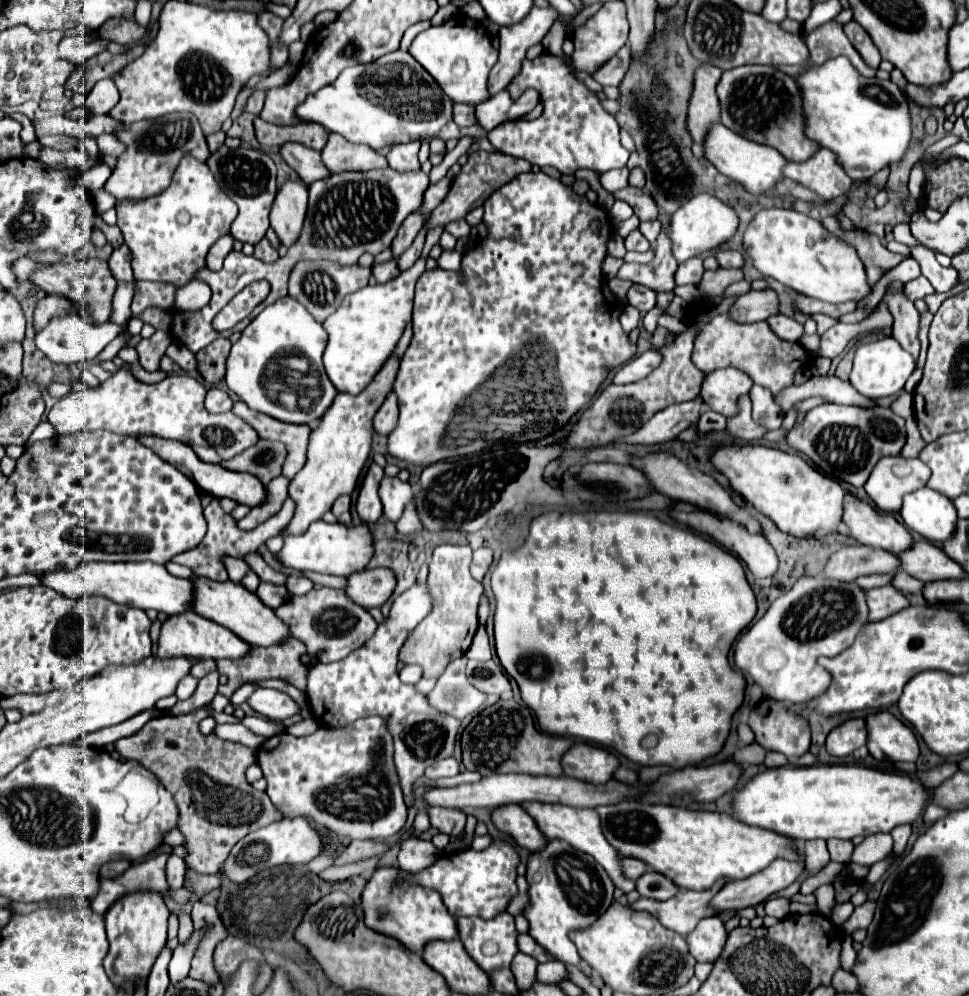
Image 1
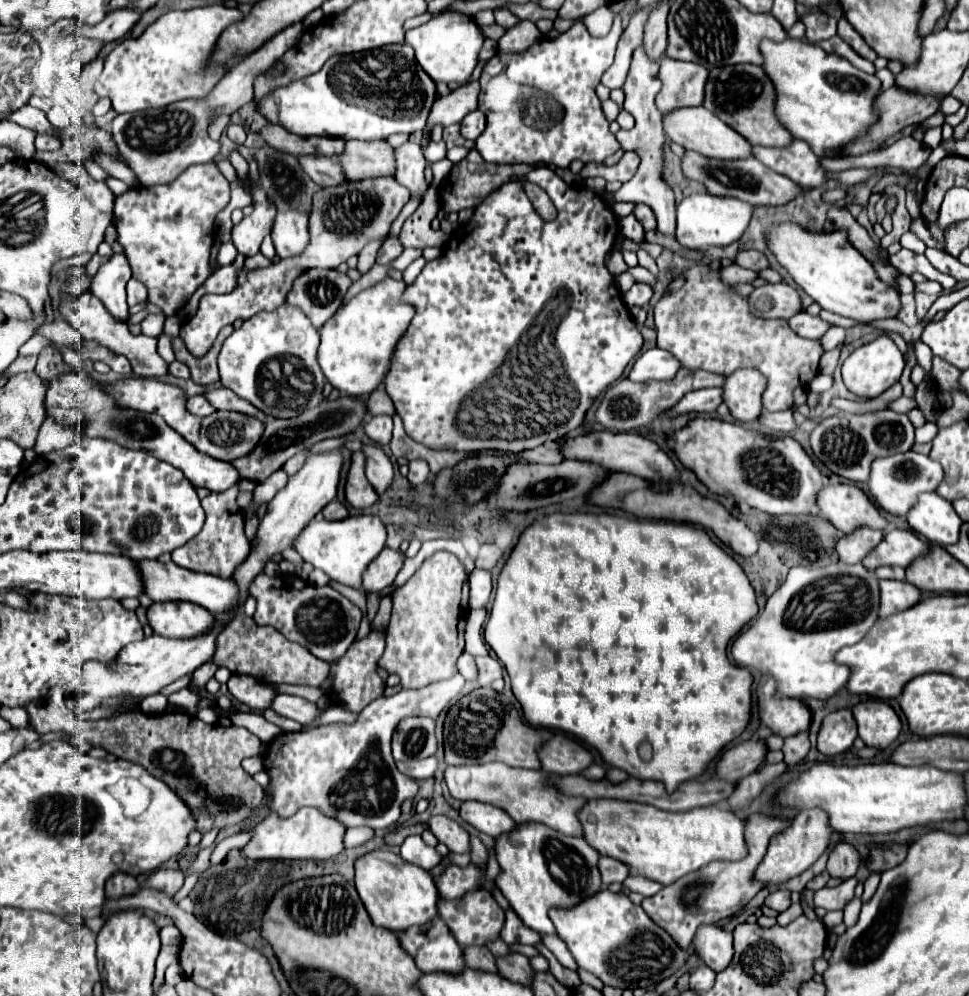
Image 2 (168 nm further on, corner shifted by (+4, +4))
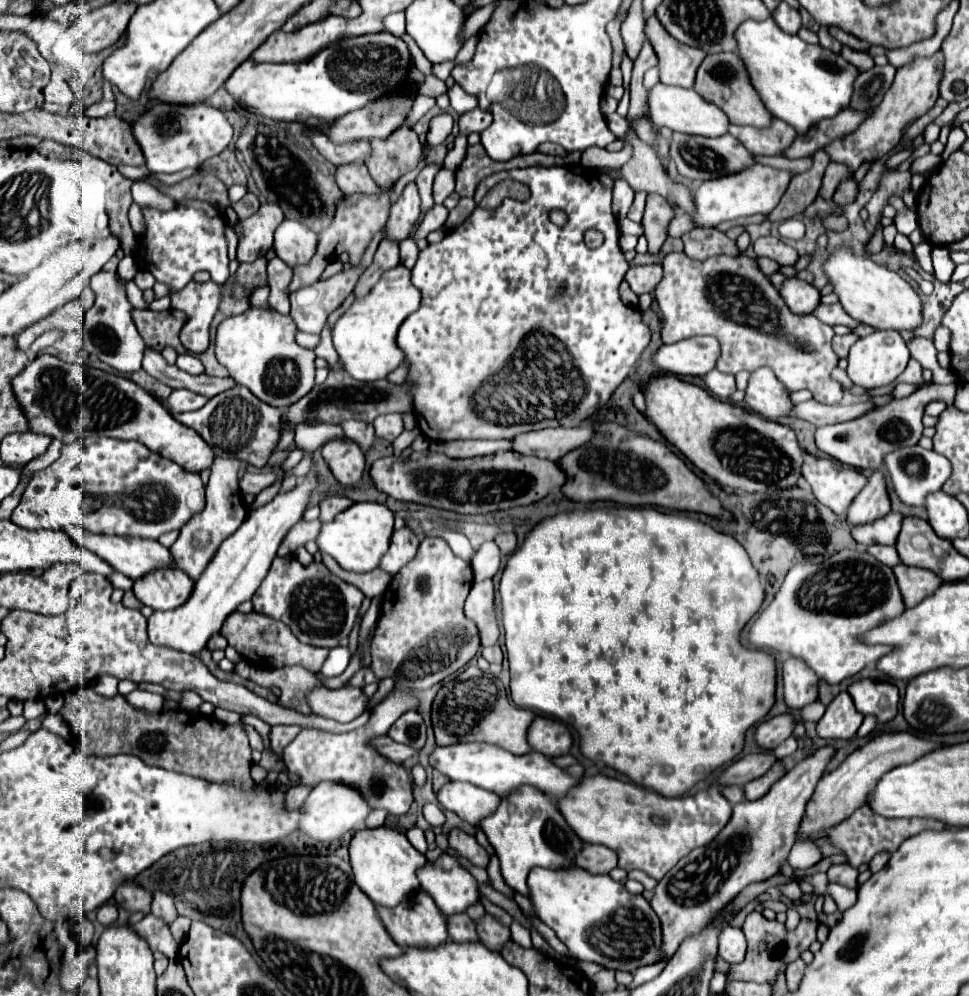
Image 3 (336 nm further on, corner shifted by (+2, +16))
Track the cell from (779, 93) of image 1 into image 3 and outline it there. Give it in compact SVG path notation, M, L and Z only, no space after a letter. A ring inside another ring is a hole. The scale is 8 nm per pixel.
M709 54L701 68L697 70L697 80L693 88L699 96L705 100L717 104L731 120L731 124L739 126L757 126L757 128L767 128L771 126L771 112L765 108L761 96L751 84L749 70L745 68L743 60L737 54Z

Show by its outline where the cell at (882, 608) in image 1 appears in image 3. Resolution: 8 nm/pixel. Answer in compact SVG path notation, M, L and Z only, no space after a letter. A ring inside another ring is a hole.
M897 564L893 568L901 596L903 596L903 604L907 608L913 608L913 604L919 604L925 596L933 594L943 580L939 580L937 574L925 570L925 568L913 568L913 566L905 566L905 564Z

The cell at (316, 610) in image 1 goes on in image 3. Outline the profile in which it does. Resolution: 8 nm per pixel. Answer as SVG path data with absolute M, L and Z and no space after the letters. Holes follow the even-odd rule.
M295 556L275 558L263 584L253 594L253 610L259 614L267 614L275 620L287 624L293 634L309 646L335 648L345 640L359 616L359 608L363 602L363 592L355 586L343 582L341 578L333 578L333 574L319 562L311 566L301 566ZM303 582L303 610L295 600Z

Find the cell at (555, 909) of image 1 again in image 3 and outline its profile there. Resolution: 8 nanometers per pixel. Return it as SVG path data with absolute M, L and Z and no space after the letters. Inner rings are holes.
M523 788L521 792L517 792L517 796L509 796L509 800L503 798L501 808L497 808L493 816L481 820L479 826L487 834L487 840L497 852L505 882L515 892L527 898L529 898L527 874L531 872L531 868L535 866L549 870L575 868L575 858L583 850L583 840L567 824L567 820L559 812L557 802L551 802L547 796L541 796L541 792L535 792L535 788ZM509 808L515 808L515 812L509 814Z

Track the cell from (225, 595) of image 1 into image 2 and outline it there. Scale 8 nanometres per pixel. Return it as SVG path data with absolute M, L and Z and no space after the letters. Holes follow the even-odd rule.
M137 560L137 562L139 562L139 570L143 572L143 584L145 584L143 588L147 588L145 594L155 602L187 600L187 602L195 602L195 604L207 608L211 614L227 612L227 610L235 608L239 602L239 590L231 578L225 580L219 576L193 572L193 570L181 568L173 562L159 562L159 560Z

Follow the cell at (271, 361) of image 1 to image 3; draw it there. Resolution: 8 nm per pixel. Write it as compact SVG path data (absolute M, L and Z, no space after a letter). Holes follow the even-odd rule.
M249 308L219 324L215 336L215 356L229 370L229 376L249 388L259 400L275 408L285 408L315 386L315 352L295 342L297 324L289 314L277 310Z

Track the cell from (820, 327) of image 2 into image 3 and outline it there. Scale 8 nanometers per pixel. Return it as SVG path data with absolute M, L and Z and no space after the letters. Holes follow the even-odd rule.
M837 302L837 304L819 304L815 310L813 310L813 314L821 320L821 322L825 322L825 324L829 324L829 326L835 326L835 324L843 324L843 326L849 326L851 330L859 324L857 320L853 320L843 308L841 308L841 304Z

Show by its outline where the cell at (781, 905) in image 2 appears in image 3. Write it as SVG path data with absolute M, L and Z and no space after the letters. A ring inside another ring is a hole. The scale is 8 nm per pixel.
M787 882L787 884L781 884L781 886L777 886L777 888L781 890L783 896L787 896L787 898L793 900L793 902L797 902L797 900L801 898L801 894L803 894L797 882Z

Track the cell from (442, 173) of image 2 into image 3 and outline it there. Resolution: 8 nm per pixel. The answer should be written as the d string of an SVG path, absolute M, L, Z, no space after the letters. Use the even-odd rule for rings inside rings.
M427 164L419 172L419 176L415 180L417 188L419 188L419 194L421 194L421 210L423 210L423 214L427 214L435 206L435 202L433 202L433 180L435 180L435 176L437 176L437 172L441 168L443 168L441 164Z

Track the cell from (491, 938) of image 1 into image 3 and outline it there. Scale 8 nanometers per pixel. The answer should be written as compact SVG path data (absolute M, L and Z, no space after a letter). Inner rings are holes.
M447 854L433 864L427 862L419 872L419 880L445 916L467 912L469 906L481 902L477 880Z

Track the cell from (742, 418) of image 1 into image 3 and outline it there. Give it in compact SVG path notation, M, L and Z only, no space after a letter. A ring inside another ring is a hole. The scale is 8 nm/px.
M807 400L807 402L793 406L793 416L807 420L815 426L825 426L825 424L833 424L833 422L853 420L853 418L865 414L865 410L869 410L869 408L873 408L871 402L861 402L861 404L853 404L853 406L827 406L827 404L819 404L817 400Z

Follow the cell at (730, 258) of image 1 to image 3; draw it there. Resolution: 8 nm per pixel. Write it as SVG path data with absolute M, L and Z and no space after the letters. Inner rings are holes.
M763 236L753 242L753 250L757 256L767 256L781 266L793 266L797 262L797 252L773 236Z

